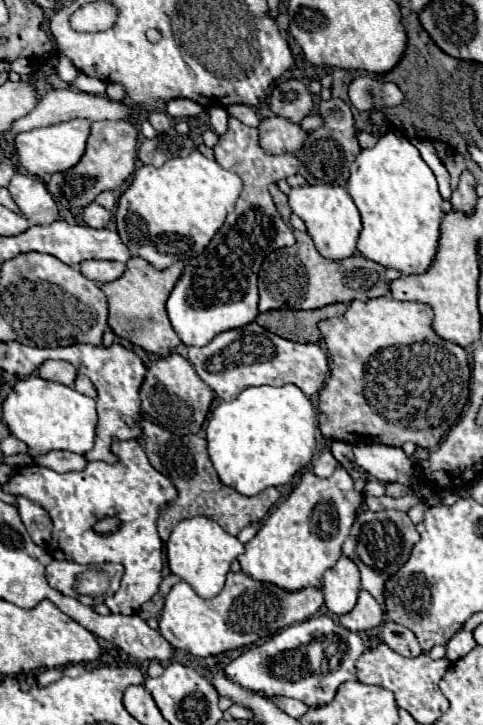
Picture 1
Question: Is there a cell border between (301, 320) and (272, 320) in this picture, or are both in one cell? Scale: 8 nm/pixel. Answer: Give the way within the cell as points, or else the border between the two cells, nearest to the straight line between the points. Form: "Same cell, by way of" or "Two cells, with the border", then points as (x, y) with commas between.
Same cell, by way of (286, 321)

